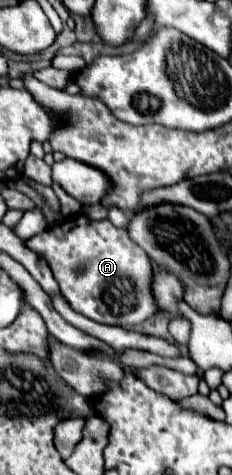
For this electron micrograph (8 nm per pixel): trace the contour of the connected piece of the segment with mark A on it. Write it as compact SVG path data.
M74 216L60 226L46 228L44 232L24 240L24 246L44 256L72 310L94 322L136 326L158 312L150 290L152 266L146 252L128 236L126 230L112 226L110 220L94 222L90 218Z

